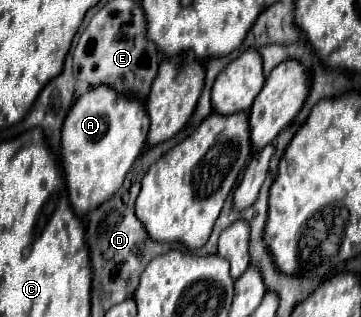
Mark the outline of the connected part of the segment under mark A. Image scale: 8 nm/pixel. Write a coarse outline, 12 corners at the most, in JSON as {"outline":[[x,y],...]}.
{"outline":[[89,88],[61,130],[69,200],[111,200],[145,148],[139,100]]}

